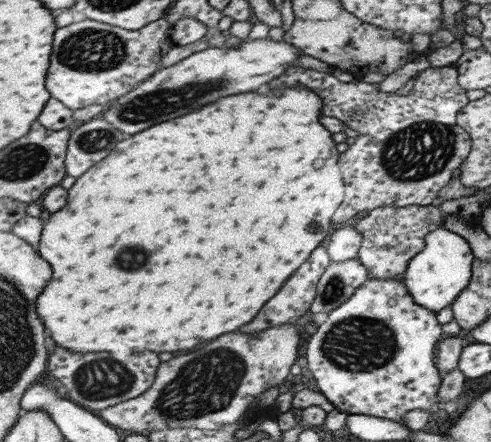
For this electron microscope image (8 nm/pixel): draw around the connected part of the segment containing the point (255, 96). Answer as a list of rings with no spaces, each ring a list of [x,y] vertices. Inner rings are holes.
[[[308,88],[268,90],[266,94],[248,92],[220,98],[192,114],[170,122],[160,122],[158,126],[152,126],[126,138],[124,142],[118,142],[116,150],[112,150],[112,154],[108,154],[104,162],[98,162],[96,166],[92,166],[92,170],[88,170],[88,174],[82,174],[80,180],[76,180],[76,184],[68,190],[68,204],[60,212],[52,214],[42,230],[38,252],[52,266],[54,274],[50,280],[52,284],[48,284],[38,296],[36,306],[44,326],[50,328],[50,332],[54,334],[52,340],[62,348],[70,348],[73,353],[116,352],[116,348],[122,348],[122,344],[130,346],[130,342],[138,342],[142,346],[130,348],[132,352],[158,354],[157,352],[190,350],[200,342],[214,340],[224,332],[232,332],[238,326],[252,322],[258,310],[280,290],[280,286],[292,276],[292,272],[298,270],[306,258],[311,257],[310,252],[327,242],[334,229],[333,222],[330,222],[332,214],[345,197],[343,174],[340,174],[338,168],[340,153],[336,150],[332,134],[320,124],[322,105],[320,96],[312,94],[312,90]]]

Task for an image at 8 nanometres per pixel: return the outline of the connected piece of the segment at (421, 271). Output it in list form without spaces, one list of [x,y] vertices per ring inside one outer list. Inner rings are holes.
[[[446,226],[439,227],[426,236],[424,250],[410,260],[404,272],[403,281],[408,294],[418,306],[438,313],[442,308],[452,305],[468,286],[474,258],[468,242],[462,236],[447,230]]]

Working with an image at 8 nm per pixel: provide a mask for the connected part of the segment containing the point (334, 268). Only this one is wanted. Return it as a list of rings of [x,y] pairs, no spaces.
[[[357,259],[340,262],[340,264],[331,261],[330,266],[324,270],[317,282],[316,298],[309,308],[309,316],[315,312],[331,313],[336,307],[344,305],[344,302],[348,302],[348,298],[351,298],[358,287],[362,286],[368,279],[368,270]]]

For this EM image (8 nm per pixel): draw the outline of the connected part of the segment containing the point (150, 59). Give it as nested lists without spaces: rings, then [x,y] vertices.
[[[164,17],[140,30],[116,28],[116,26],[90,19],[58,28],[54,36],[54,48],[50,56],[50,70],[46,76],[46,88],[52,94],[52,98],[60,100],[64,106],[73,111],[90,106],[90,104],[104,105],[120,98],[161,68],[164,56],[176,46],[171,39],[171,28],[172,26]]]

